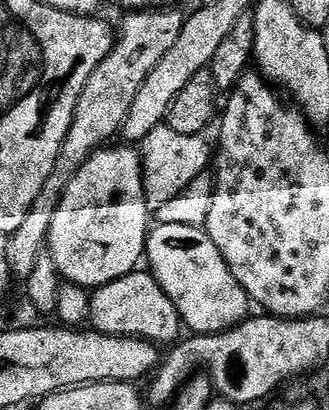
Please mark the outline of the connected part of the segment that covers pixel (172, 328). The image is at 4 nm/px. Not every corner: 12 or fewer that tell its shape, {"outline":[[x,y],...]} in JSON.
{"outline":[[144,269],[95,288],[91,326],[175,344],[182,320]]}

